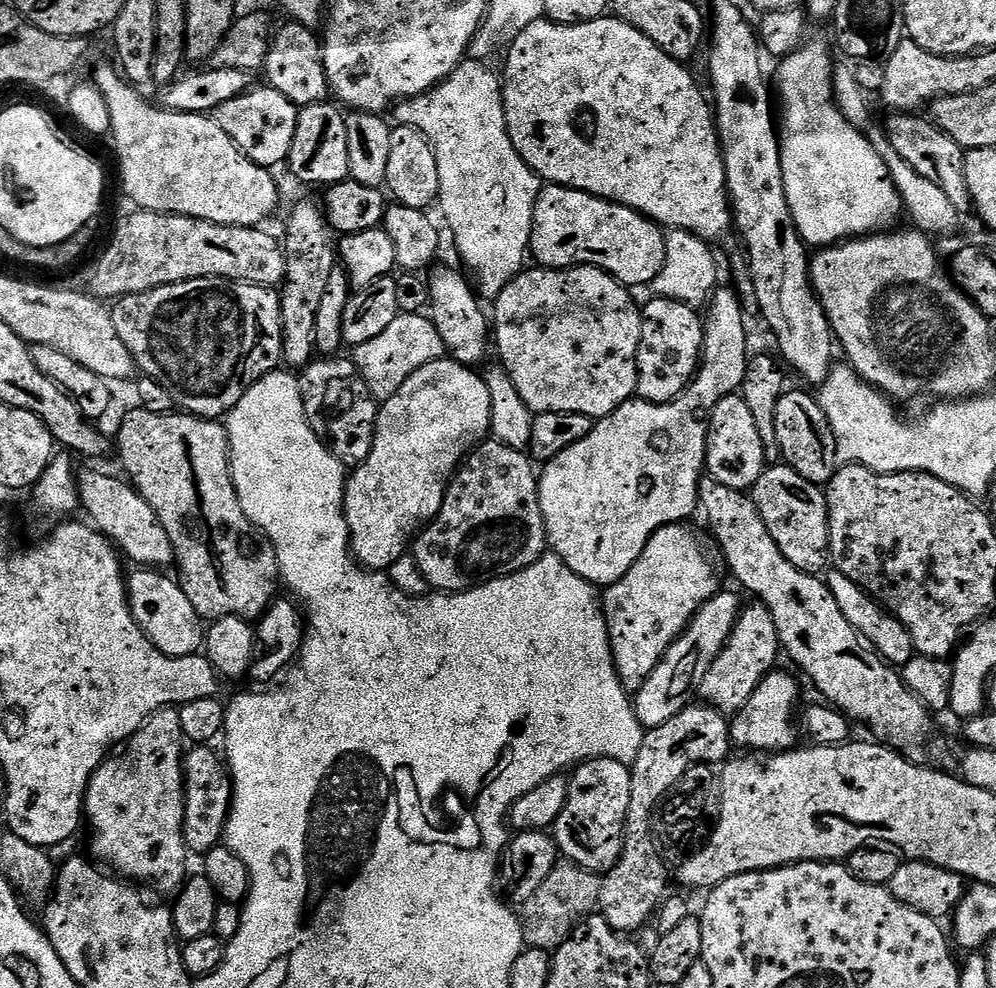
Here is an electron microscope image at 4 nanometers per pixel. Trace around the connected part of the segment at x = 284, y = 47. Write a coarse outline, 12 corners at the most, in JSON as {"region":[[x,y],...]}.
{"region":[[275,29],[263,75],[297,109],[329,99],[321,37]]}

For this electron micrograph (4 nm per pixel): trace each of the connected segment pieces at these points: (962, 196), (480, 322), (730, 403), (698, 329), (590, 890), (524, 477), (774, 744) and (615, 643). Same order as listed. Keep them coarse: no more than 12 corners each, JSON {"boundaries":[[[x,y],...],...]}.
{"boundaries":[[[892,114],[886,135],[957,213],[971,209],[966,149],[931,119]],[[459,267],[427,277],[430,318],[451,359],[480,366],[489,313]],[[740,394],[708,424],[707,475],[743,492],[765,467]],[[649,299],[642,308],[636,391],[668,404],[704,354],[695,307]],[[557,863],[522,906],[525,945],[560,948],[599,907],[602,878]],[[485,439],[414,541],[429,589],[545,555],[538,472]],[[765,676],[731,717],[732,743],[756,754],[797,747],[800,688]],[[659,528],[603,589],[624,691],[721,591],[709,537]]]}

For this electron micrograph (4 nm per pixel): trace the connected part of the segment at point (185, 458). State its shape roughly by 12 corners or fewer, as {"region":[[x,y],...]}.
{"region":[[139,406],[114,436],[208,622],[282,584],[246,518],[227,427]]}

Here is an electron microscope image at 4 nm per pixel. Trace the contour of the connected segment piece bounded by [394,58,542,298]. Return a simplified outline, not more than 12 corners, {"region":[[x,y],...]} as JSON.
{"region":[[465,59],[395,105],[438,162],[438,208],[481,297],[525,271],[536,171],[504,89]]}

